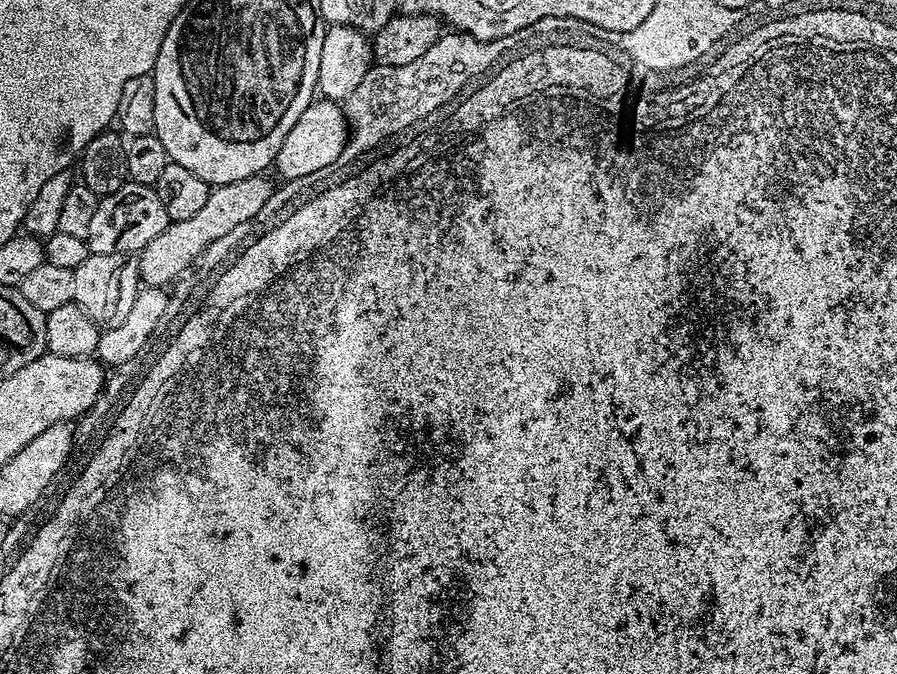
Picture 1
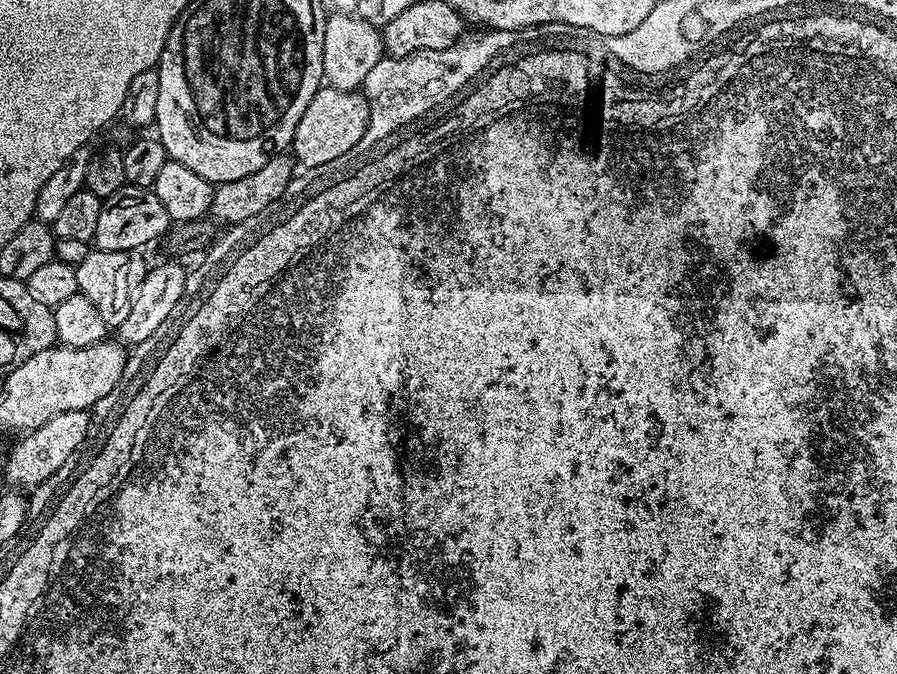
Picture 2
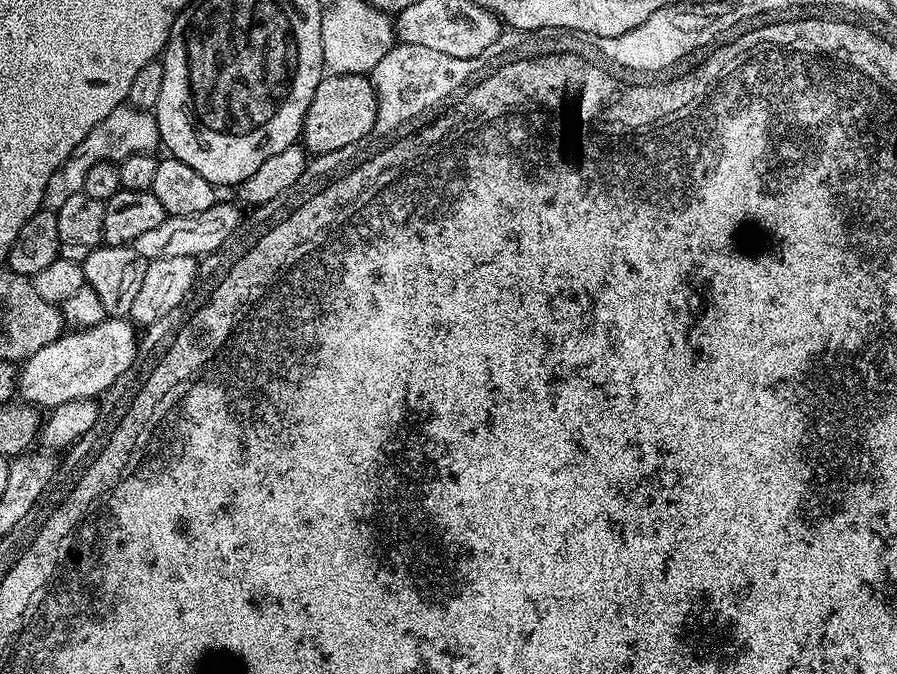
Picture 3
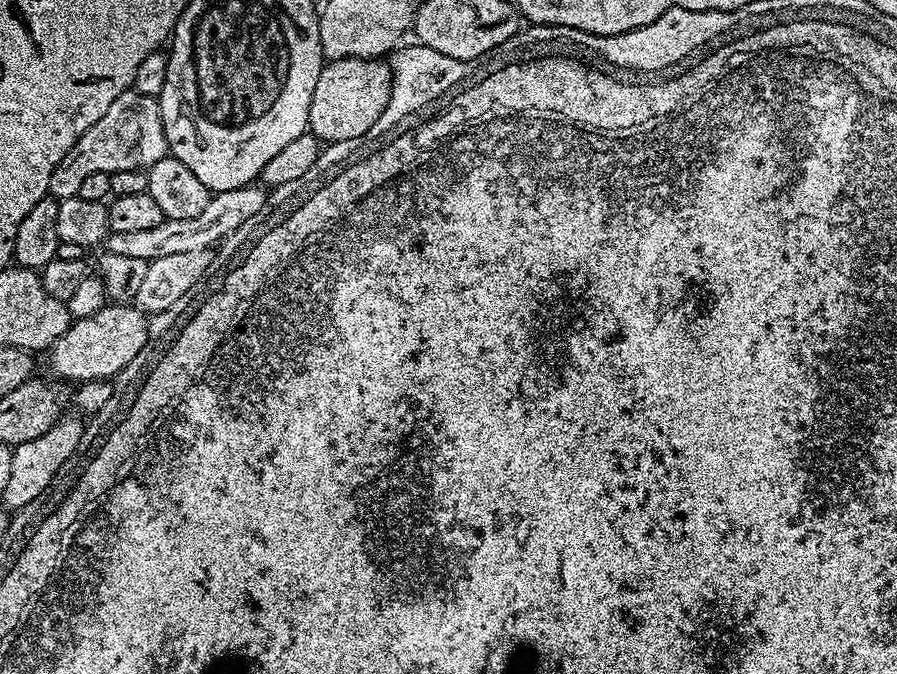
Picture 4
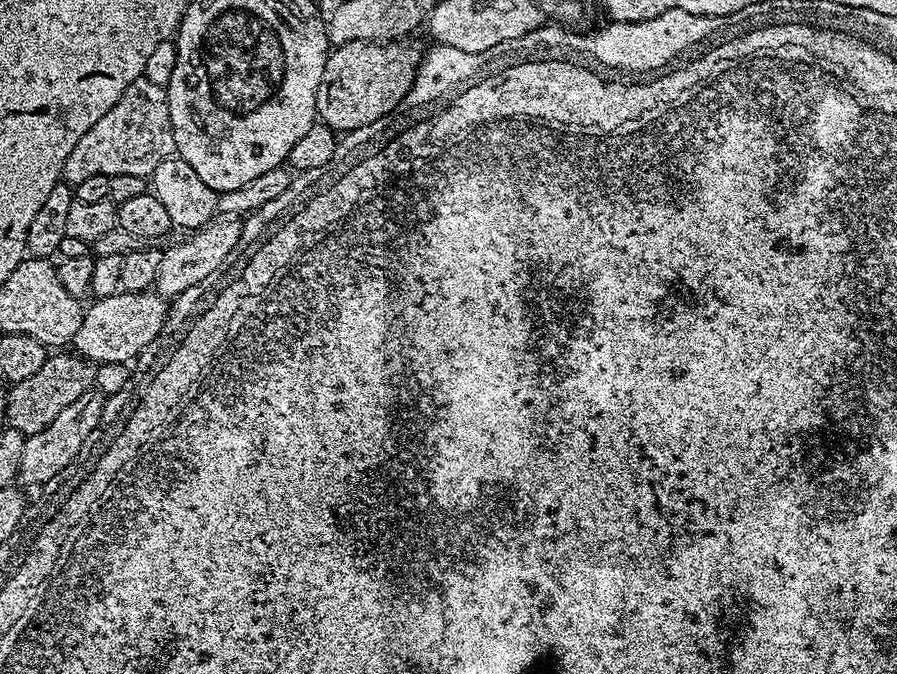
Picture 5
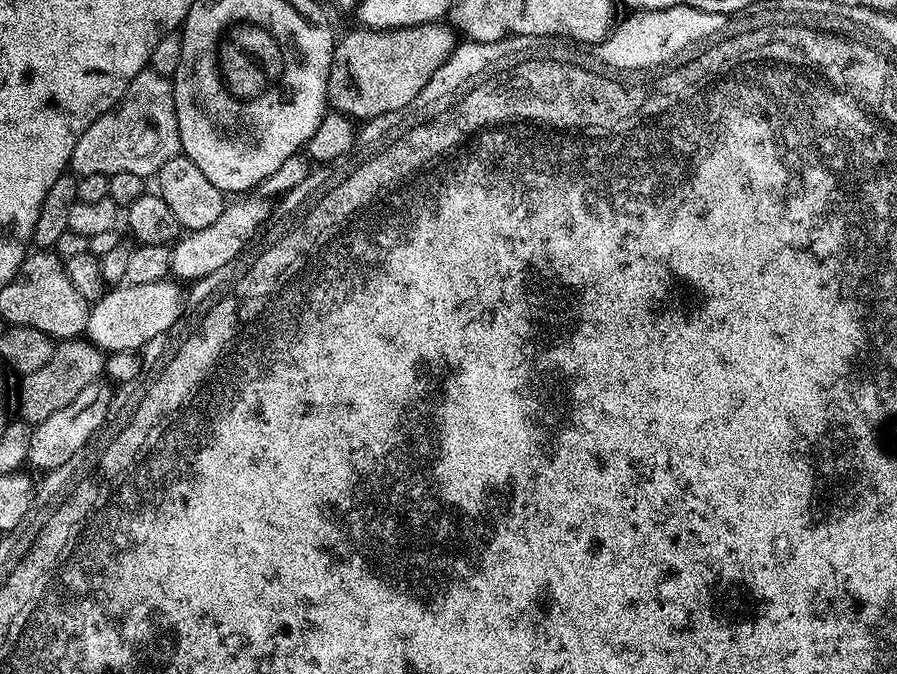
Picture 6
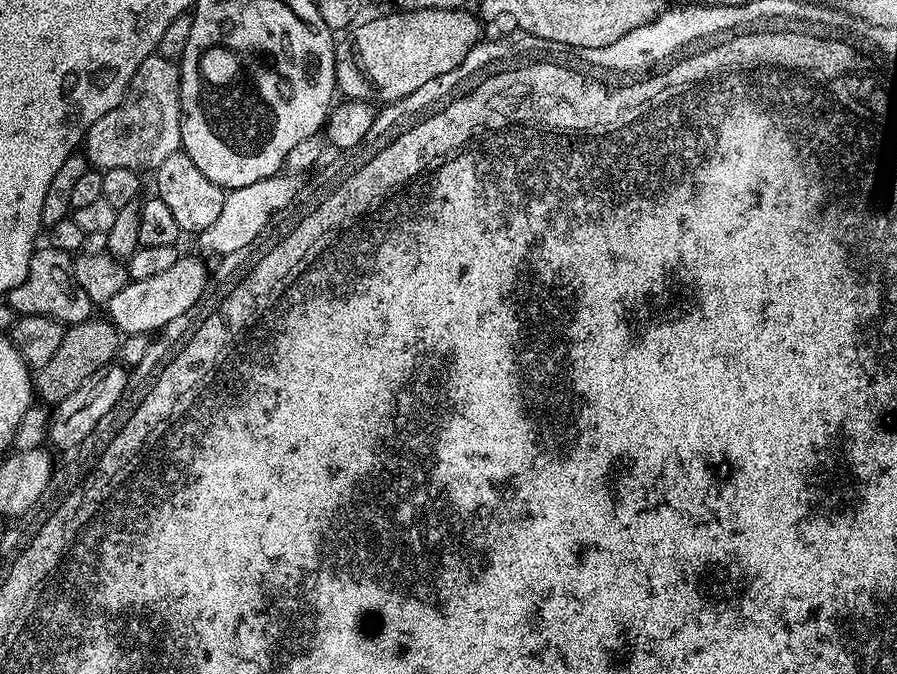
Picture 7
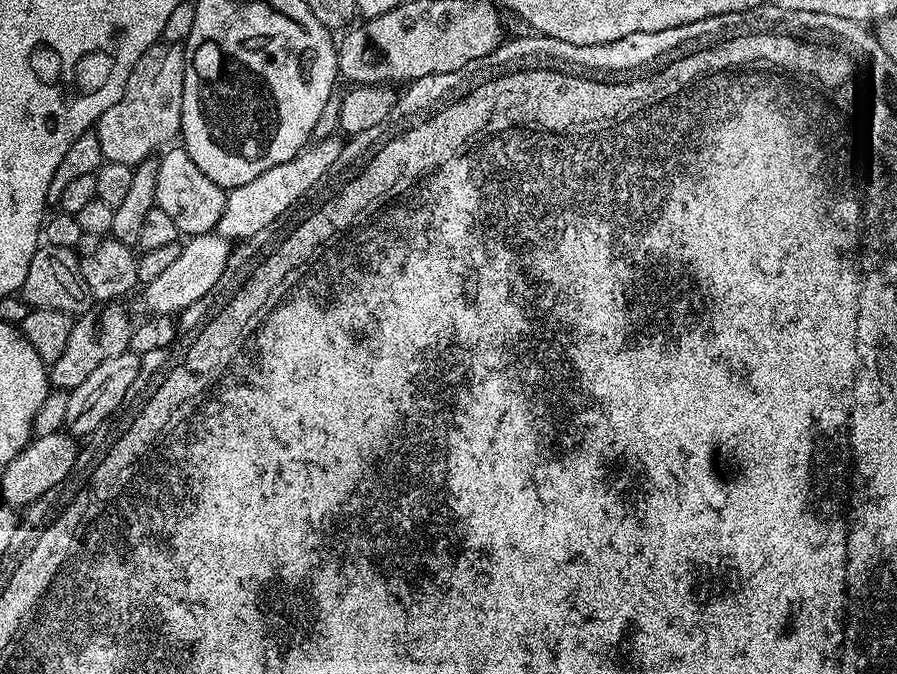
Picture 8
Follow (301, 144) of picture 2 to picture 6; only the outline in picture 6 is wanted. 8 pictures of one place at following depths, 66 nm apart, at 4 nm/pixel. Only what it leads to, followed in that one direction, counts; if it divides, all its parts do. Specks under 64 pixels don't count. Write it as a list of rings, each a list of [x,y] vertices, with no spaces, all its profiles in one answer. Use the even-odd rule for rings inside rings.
[[[444,22],[384,31],[365,26],[357,29],[357,32],[348,30],[343,33],[348,44],[343,44],[341,39],[335,41],[334,46],[340,50],[340,68],[336,68],[336,76],[328,76],[328,98],[335,111],[348,116],[348,108],[344,108],[344,56],[348,56],[352,76],[356,76],[356,84],[360,84],[360,100],[356,100],[356,112],[360,112],[356,120],[360,122],[402,110],[402,106],[410,106],[426,82],[430,82],[433,74],[452,57],[458,47],[457,33]]]

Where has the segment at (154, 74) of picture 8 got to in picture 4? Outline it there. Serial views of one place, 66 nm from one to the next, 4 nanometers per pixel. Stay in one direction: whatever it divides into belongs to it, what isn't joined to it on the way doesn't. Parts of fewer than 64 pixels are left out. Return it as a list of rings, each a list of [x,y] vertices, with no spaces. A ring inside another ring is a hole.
[[[135,90],[117,92],[114,103],[90,130],[79,133],[78,142],[60,158],[54,174],[50,174],[48,191],[57,201],[78,196],[82,182],[90,174],[109,174],[124,170],[147,170],[164,156],[169,155],[168,139],[164,133],[162,110],[157,97]]]

